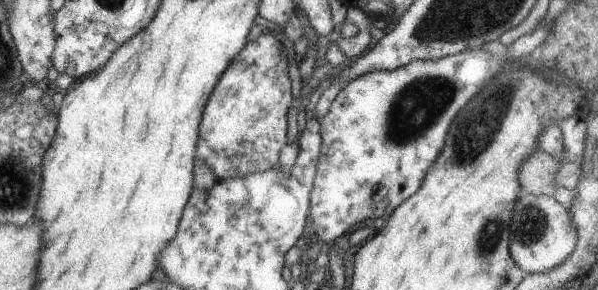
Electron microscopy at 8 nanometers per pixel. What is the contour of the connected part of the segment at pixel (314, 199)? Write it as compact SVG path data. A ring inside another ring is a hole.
M543 19L538 23L534 30L514 40L507 40L507 50L502 56L494 57L494 55L490 55L490 53L486 53L485 51L466 50L440 59L416 60L412 63L406 64L404 67L399 67L394 71L372 71L357 77L354 81L350 81L348 85L345 85L344 89L341 89L334 101L332 101L328 113L319 120L322 147L320 159L318 159L316 177L314 177L314 185L312 186L309 211L309 226L315 230L315 239L326 243L334 243L334 241L336 242L342 237L350 227L354 227L354 225L358 225L358 223L370 224L371 221L380 217L386 218L398 207L398 205L404 203L404 201L406 201L411 195L414 195L414 193L418 191L418 188L422 187L422 180L426 177L426 173L428 173L428 170L432 167L434 160L440 155L440 152L444 147L446 135L448 135L448 130L450 129L450 123L452 123L454 117L458 115L458 111L460 111L462 107L466 107L466 103L468 103L474 95L478 95L478 91L482 91L482 87L486 87L486 83L490 83L490 79L494 79L494 77L496 77L506 65L510 65L510 63L516 61L516 59L522 59L524 55L531 55L534 53L536 47L545 42L553 25L554 20L546 23L545 19Z

